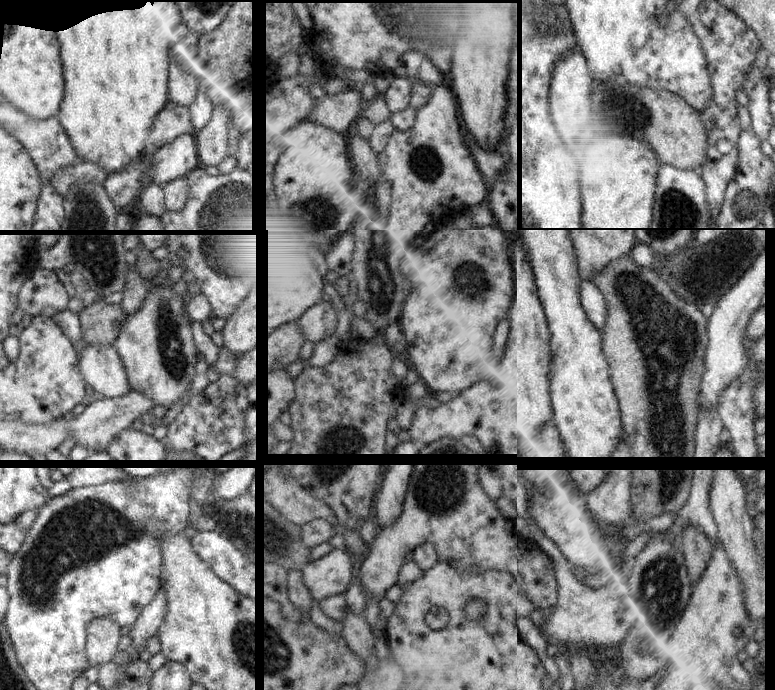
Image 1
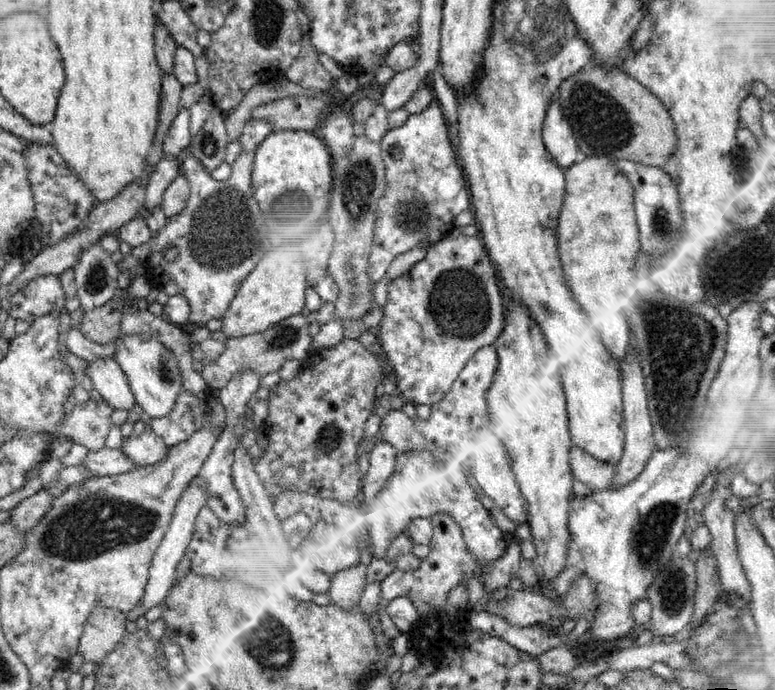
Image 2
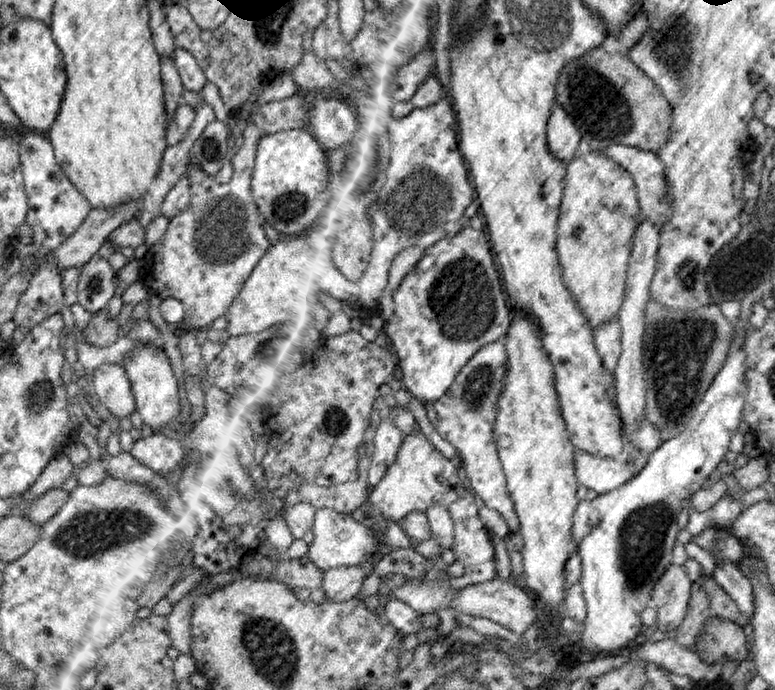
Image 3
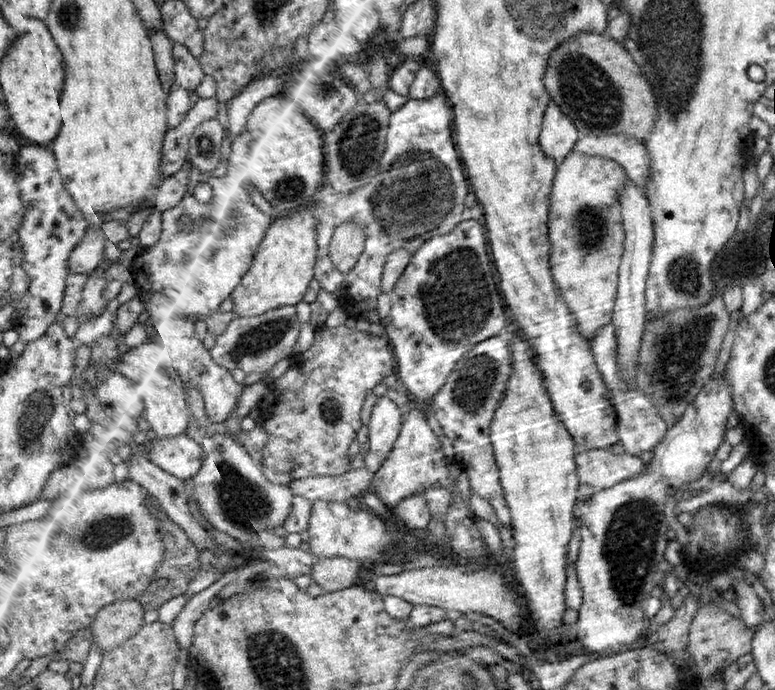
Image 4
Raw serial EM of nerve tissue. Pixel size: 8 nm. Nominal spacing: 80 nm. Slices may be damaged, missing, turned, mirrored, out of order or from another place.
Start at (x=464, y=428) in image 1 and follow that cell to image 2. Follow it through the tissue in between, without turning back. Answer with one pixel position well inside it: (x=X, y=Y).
(x=459, y=426)

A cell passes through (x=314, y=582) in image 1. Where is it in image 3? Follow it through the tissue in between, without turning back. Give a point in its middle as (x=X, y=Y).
(x=339, y=541)

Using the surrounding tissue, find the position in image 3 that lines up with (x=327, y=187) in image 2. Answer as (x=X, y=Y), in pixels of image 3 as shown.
(x=331, y=189)

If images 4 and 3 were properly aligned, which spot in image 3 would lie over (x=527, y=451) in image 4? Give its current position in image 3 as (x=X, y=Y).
(x=529, y=458)

